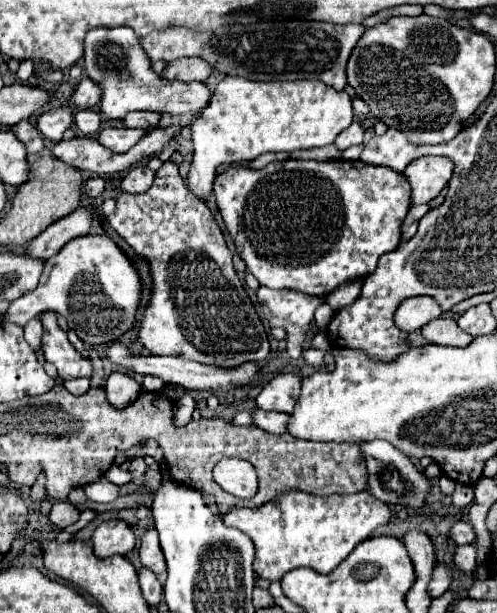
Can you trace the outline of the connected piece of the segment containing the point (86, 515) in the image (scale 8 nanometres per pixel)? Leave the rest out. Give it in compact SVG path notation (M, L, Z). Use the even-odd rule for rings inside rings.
M83 507L83 509L81 509L81 517L77 519L77 523L73 523L71 527L67 527L67 529L71 529L71 531L67 531L67 533L77 533L79 529L83 529L83 527L85 527L87 523L91 523L93 519L95 519L95 511Z

